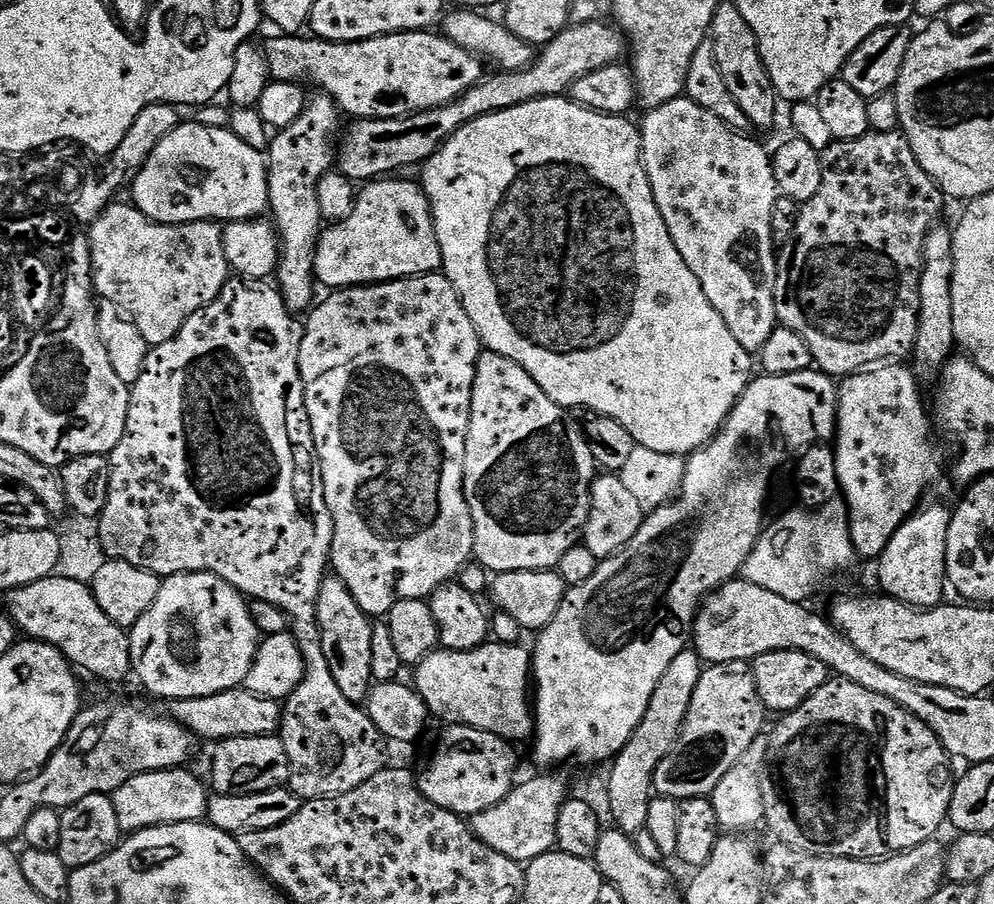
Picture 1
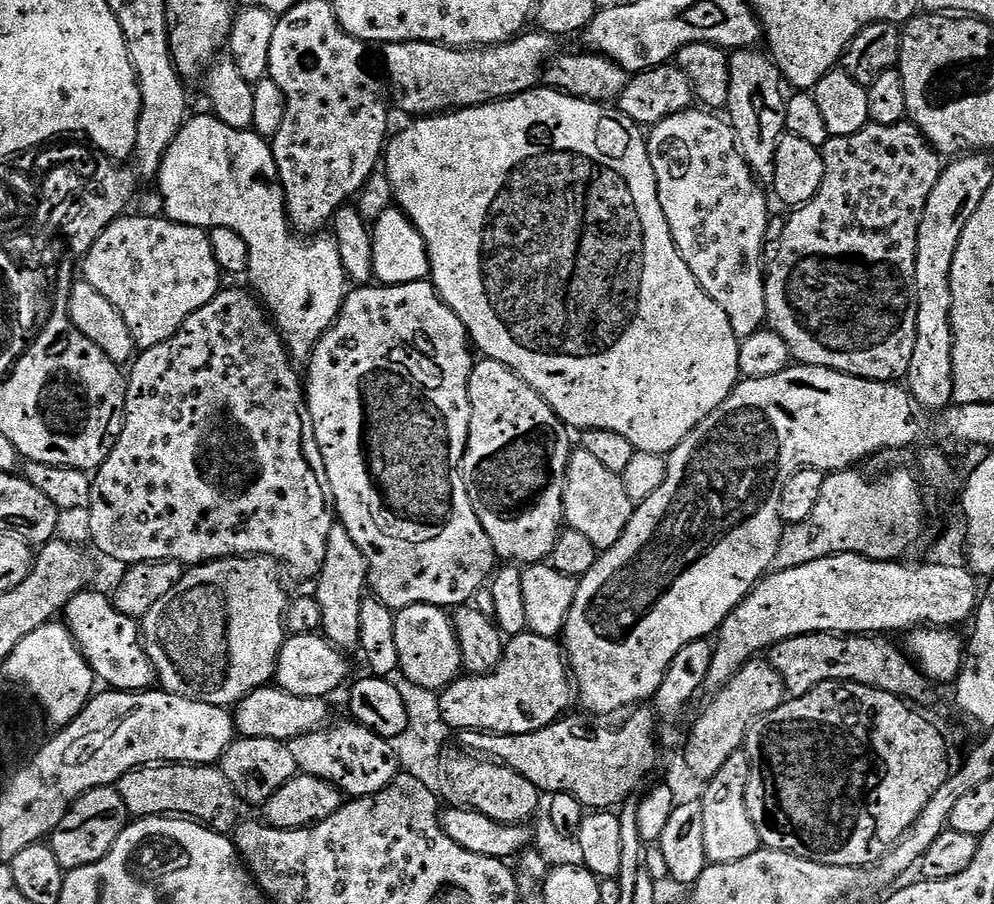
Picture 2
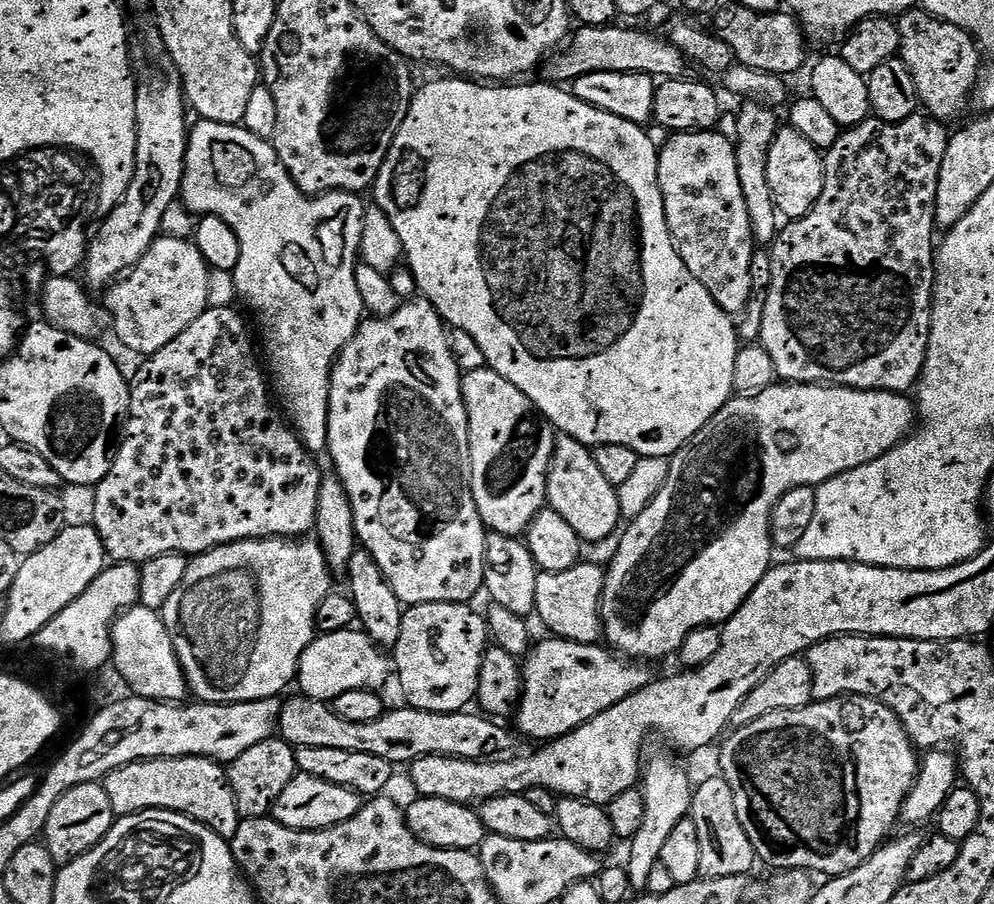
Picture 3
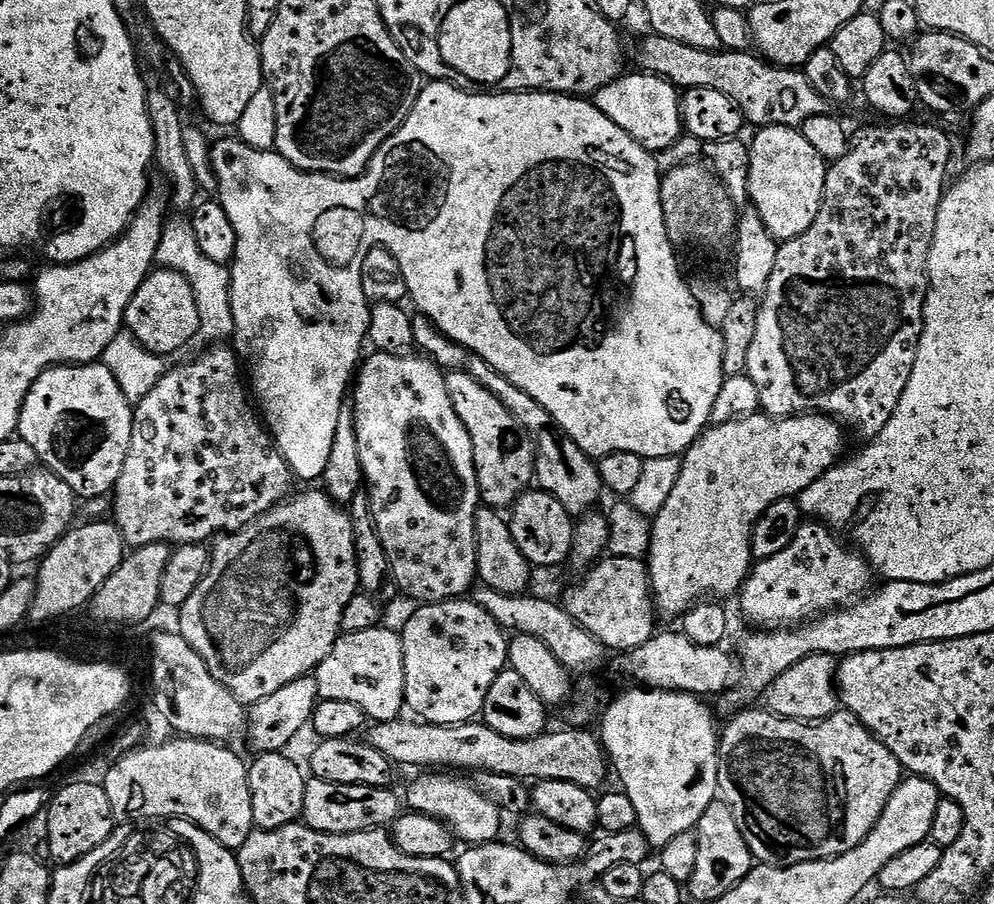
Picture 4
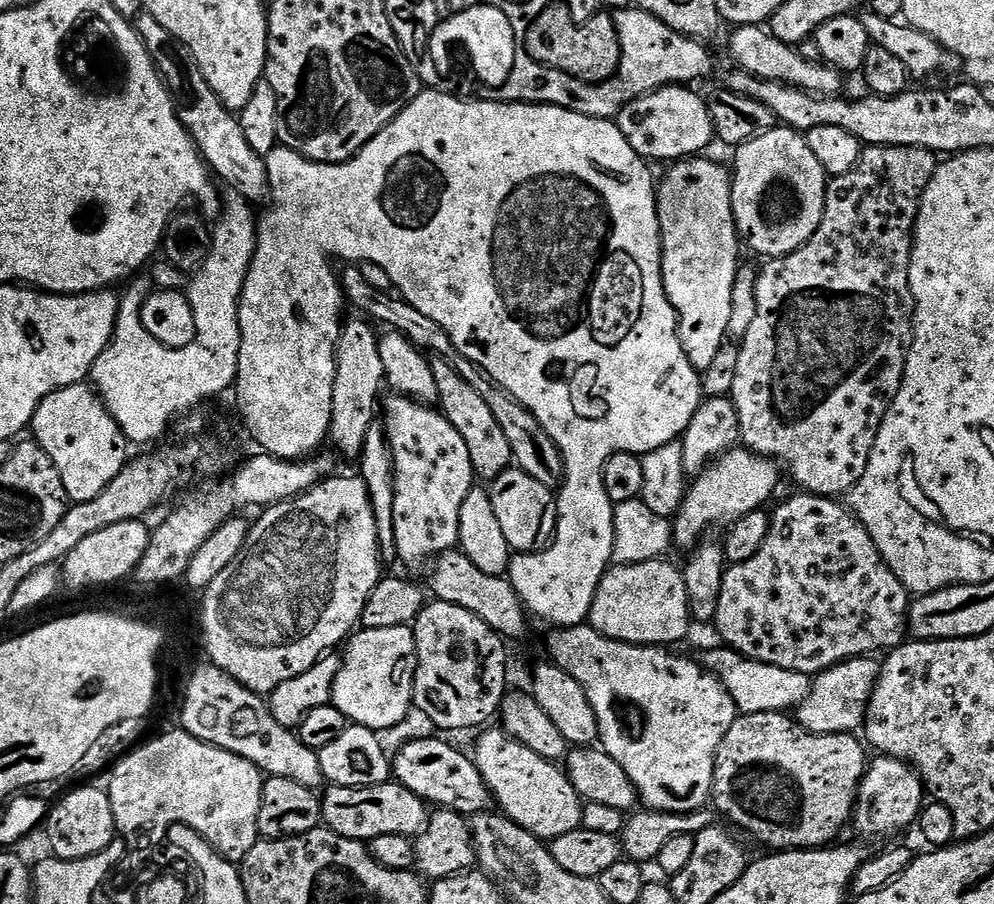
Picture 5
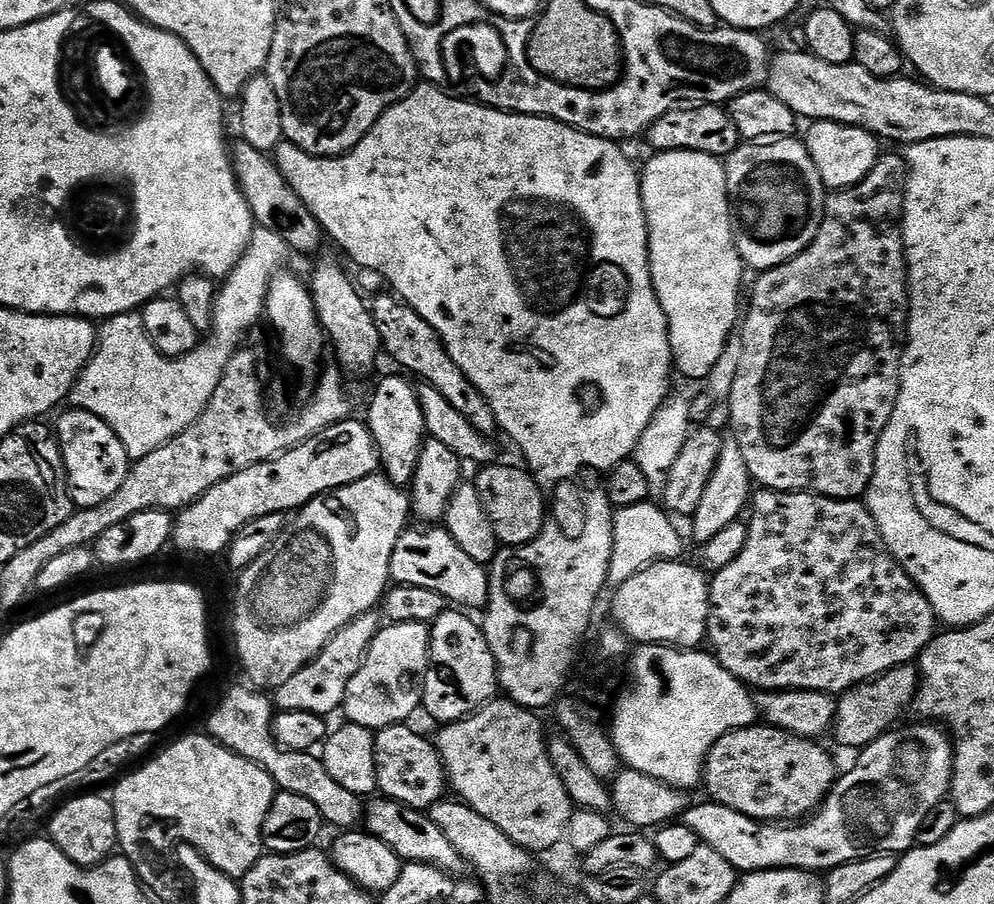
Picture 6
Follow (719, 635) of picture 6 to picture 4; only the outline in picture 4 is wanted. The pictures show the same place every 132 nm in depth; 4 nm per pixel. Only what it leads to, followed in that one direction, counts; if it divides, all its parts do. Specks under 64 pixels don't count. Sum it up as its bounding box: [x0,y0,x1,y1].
[738,523,873,630]

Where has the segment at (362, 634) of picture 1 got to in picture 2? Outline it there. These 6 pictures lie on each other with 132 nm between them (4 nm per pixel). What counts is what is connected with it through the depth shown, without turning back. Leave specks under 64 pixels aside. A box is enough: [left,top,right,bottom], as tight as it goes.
[314,523,368,654]

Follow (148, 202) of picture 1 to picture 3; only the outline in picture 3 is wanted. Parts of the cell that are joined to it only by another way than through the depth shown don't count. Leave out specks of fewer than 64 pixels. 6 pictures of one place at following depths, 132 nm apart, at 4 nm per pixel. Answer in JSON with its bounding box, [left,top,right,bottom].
[182,120,366,450]

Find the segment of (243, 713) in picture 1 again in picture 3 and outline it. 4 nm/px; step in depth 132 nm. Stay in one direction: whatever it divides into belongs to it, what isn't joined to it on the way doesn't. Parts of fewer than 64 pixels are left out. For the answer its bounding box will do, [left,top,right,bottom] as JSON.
[278,694,513,766]

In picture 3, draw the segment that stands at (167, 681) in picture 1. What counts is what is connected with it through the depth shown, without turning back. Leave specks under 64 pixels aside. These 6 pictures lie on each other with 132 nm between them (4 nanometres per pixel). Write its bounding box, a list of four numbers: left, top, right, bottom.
[162,538,333,704]

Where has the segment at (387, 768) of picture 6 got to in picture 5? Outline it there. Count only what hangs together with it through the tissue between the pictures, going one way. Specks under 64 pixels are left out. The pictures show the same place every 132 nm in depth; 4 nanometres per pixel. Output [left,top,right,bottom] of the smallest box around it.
[391,740,493,818]

